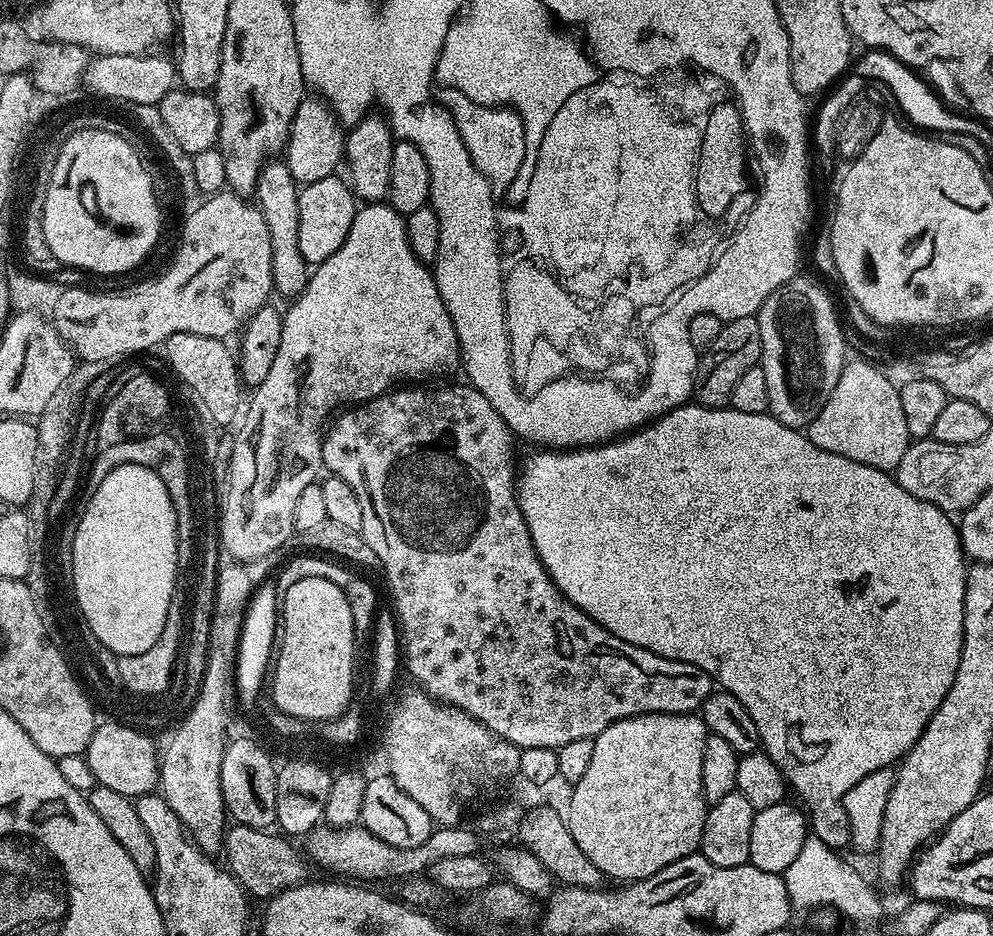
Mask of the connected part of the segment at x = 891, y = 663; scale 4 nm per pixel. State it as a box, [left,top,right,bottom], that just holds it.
[516,402,966,830]

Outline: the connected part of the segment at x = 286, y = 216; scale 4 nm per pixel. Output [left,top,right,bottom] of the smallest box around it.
[254,158,309,294]

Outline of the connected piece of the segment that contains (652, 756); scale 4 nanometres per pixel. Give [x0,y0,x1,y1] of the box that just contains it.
[567,712,710,881]

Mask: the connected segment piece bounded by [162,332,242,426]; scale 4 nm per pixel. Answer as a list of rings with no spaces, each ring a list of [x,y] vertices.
[[[170,334],[170,338],[162,345],[163,355],[167,365],[173,370],[183,372],[192,387],[196,388],[203,397],[203,404],[211,409],[212,417],[220,425],[228,426],[232,419],[239,417],[242,412],[242,400],[240,404],[240,388],[242,381],[238,367],[237,357],[227,348],[227,343],[218,338],[206,338],[202,334]]]

